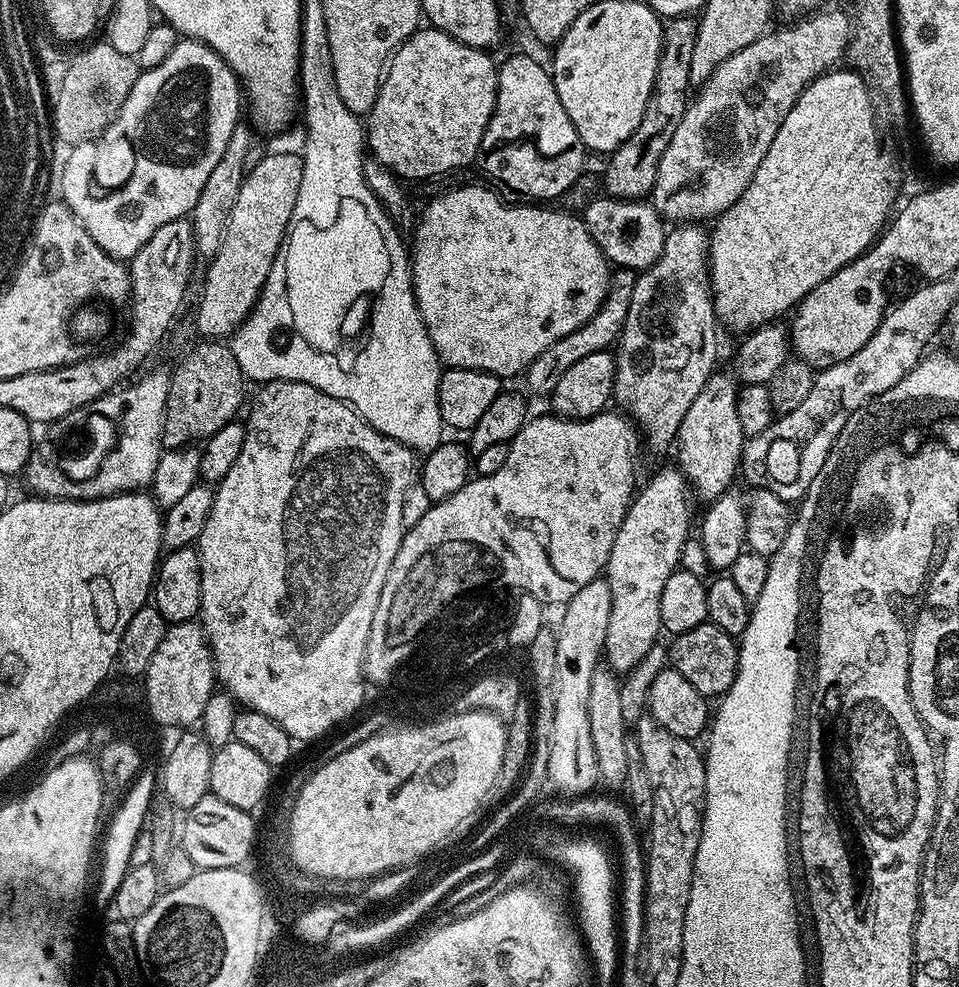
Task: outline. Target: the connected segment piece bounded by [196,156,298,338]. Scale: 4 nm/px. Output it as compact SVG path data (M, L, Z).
M264 156L247 169L242 190L234 202L234 210L224 231L220 248L207 261L204 289L196 308L196 328L204 338L228 338L240 327L258 302L264 289L270 266L280 244L298 198L298 183L294 182L294 164L288 156Z

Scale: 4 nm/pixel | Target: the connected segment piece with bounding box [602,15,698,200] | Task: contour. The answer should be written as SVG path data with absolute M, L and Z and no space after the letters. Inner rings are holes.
M691 15L673 16L664 24L664 45L660 51L654 90L650 102L646 102L646 114L642 114L638 130L634 130L634 134L630 134L630 138L607 157L604 180L602 176L602 188L607 195L618 200L639 200L651 193L658 174L658 162L662 154L666 154L666 146L670 146L670 138L674 138L674 130L678 130L678 122L682 122L682 114L686 114L690 103L690 58L694 54L697 27L697 21Z

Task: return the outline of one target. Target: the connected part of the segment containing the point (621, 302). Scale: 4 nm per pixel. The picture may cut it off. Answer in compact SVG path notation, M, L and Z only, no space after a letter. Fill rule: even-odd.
M616 268L609 275L608 293L594 318L590 318L590 322L583 324L576 332L566 334L566 338L554 342L554 346L546 346L546 350L542 350L542 354L538 354L534 362L530 362L530 366L523 373L522 381L524 380L525 386L534 395L551 397L554 386L558 386L562 374L566 374L566 370L570 370L574 362L587 358L590 354L609 351L619 341L620 331L624 329L626 322L626 314L630 314L630 298L634 295L636 277L637 273L631 268Z

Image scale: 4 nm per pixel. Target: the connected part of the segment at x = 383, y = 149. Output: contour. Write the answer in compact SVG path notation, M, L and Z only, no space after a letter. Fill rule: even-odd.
M431 26L421 27L408 37L392 53L374 106L366 117L366 148L371 159L405 181L440 176L443 172L466 167L471 160L473 163L496 101L498 64L488 56L491 55L485 49L466 46Z

